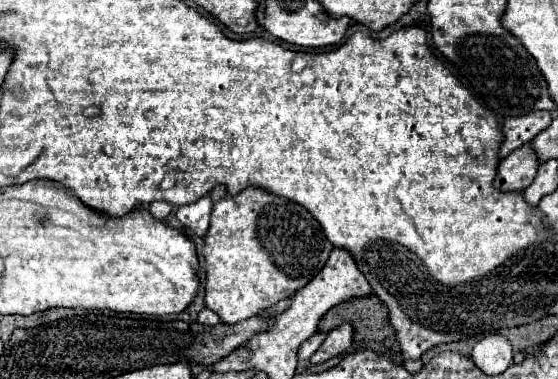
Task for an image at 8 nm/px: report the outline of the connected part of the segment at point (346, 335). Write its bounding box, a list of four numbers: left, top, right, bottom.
[311,323,353,363]

